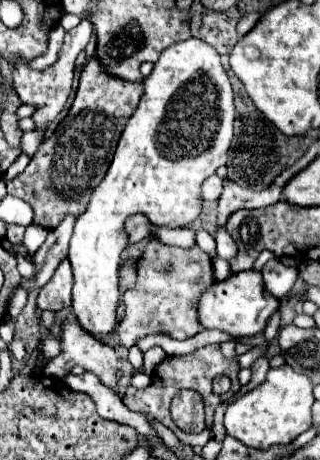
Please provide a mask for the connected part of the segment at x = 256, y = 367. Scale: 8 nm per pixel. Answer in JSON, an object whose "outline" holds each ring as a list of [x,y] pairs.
{"outline":[[[261,357],[261,359],[257,359],[257,361],[253,363],[251,371],[253,371],[253,377],[251,377],[251,381],[249,381],[245,387],[241,387],[239,395],[245,395],[247,391],[255,389],[257,385],[261,385],[261,383],[265,381],[265,375],[267,375],[267,371],[269,371],[269,361],[267,361],[267,357]]]}

